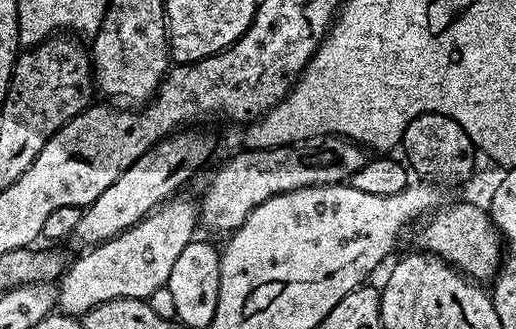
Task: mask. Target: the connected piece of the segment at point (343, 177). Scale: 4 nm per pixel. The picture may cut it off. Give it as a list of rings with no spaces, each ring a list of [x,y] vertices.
[[[335,135],[311,137],[309,141],[299,141],[296,145],[243,152],[234,154],[213,171],[204,194],[198,200],[198,221],[203,228],[205,225],[223,235],[231,234],[248,218],[250,211],[266,203],[266,199],[274,199],[274,195],[298,191],[302,187],[347,182],[354,171],[362,171],[370,160],[369,150],[363,145]]]

